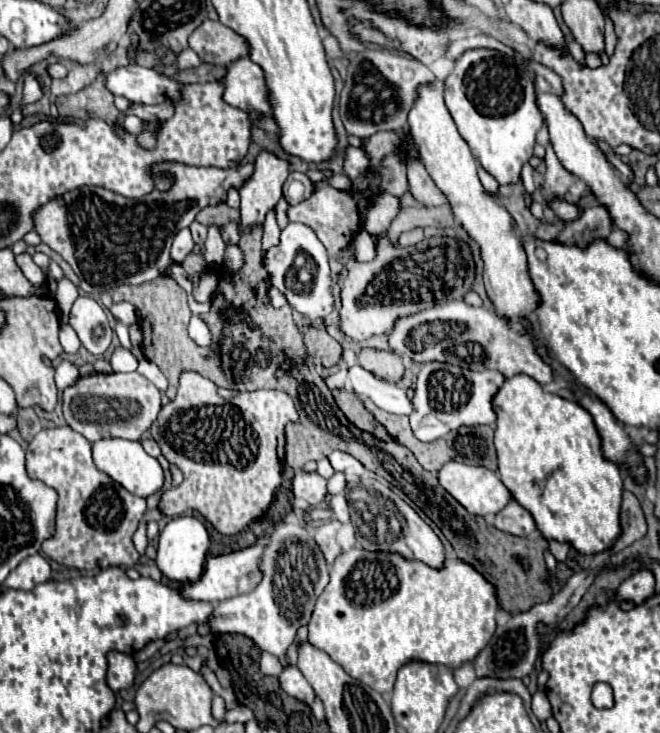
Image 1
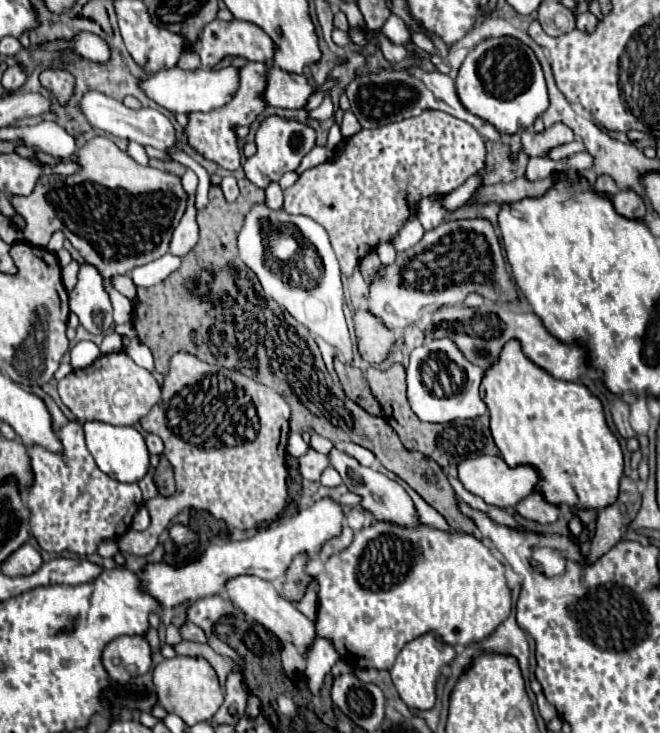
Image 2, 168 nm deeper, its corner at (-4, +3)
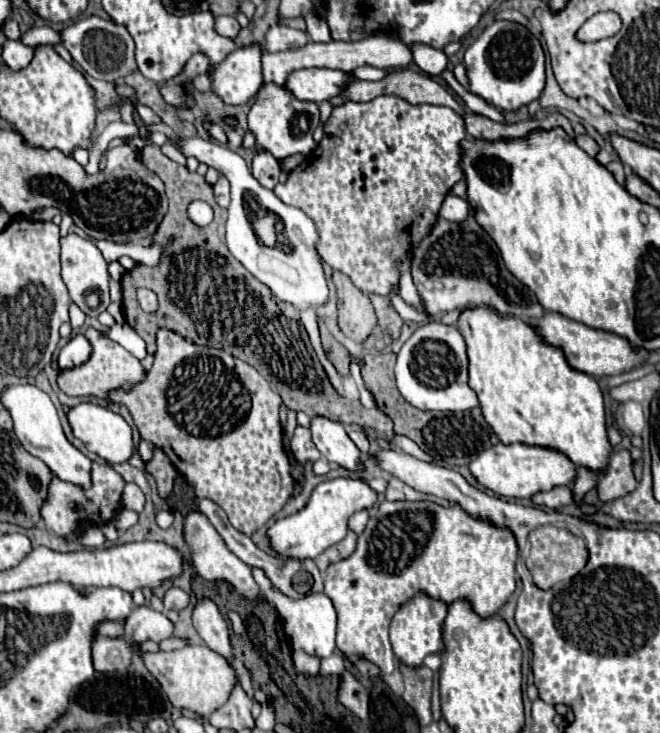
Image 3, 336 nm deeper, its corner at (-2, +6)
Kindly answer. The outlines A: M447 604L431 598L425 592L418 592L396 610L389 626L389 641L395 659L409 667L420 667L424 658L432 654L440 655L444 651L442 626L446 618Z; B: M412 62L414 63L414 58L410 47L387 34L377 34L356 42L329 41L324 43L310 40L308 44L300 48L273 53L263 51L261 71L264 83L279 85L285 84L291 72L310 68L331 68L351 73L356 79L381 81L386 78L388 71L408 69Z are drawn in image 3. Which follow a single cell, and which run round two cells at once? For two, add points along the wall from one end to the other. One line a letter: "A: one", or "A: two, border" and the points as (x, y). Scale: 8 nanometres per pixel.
A: one
B: two, border (387, 71), (372, 65), (362, 65), (351, 73)

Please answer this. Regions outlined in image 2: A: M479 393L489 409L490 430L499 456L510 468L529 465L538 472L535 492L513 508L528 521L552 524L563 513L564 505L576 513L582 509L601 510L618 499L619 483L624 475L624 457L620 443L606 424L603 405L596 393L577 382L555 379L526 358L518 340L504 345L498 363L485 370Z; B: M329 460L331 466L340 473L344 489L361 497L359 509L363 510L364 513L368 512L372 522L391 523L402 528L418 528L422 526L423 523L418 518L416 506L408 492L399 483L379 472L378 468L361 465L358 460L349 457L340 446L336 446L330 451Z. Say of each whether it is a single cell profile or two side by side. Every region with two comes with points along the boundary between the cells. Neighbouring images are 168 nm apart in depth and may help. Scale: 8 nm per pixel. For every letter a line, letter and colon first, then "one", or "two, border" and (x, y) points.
A: two, border (535, 492), (537, 491), (548, 502), (561, 508)
B: one

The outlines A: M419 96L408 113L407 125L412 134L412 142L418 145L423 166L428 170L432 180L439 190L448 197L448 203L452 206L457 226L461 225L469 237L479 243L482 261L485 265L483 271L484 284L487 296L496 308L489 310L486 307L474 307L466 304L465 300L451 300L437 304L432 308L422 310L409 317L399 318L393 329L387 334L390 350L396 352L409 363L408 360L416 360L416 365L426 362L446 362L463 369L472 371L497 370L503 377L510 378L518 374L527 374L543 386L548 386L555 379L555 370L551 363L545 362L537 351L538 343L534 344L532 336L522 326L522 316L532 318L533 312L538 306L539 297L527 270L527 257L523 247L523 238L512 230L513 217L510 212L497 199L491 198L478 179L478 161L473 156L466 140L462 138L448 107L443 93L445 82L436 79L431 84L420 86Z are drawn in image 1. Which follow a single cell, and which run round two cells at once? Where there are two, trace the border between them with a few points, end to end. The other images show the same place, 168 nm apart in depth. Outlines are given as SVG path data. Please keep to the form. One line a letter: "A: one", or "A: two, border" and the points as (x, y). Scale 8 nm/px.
A: two, border (496, 313), (509, 317), (521, 320)

